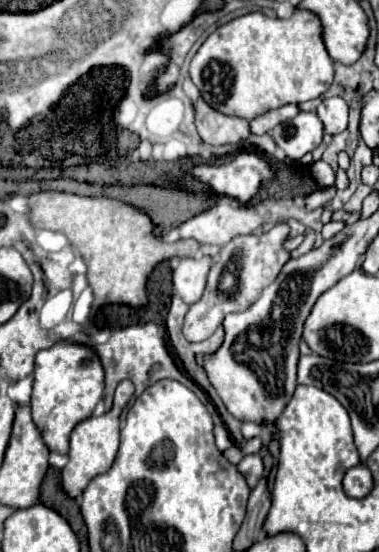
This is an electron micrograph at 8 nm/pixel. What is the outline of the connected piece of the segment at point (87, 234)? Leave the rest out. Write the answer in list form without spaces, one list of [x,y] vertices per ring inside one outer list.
[[[38,192],[30,196],[30,220],[36,228],[46,228],[54,232],[62,232],[70,244],[80,252],[80,256],[86,260],[88,266],[88,282],[94,290],[96,304],[126,304],[126,306],[146,306],[148,304],[148,292],[146,282],[150,272],[156,264],[170,260],[174,256],[194,256],[200,250],[200,244],[196,240],[180,240],[174,244],[164,242],[154,234],[154,224],[146,212],[138,212],[138,208],[130,208],[130,204],[122,200],[112,200],[104,196],[78,196],[68,192]]]

